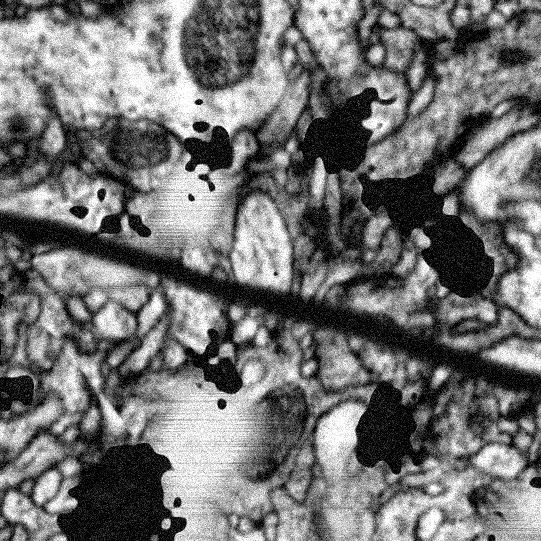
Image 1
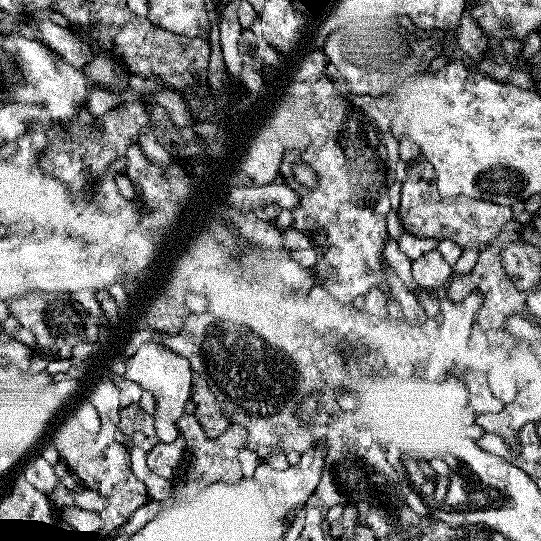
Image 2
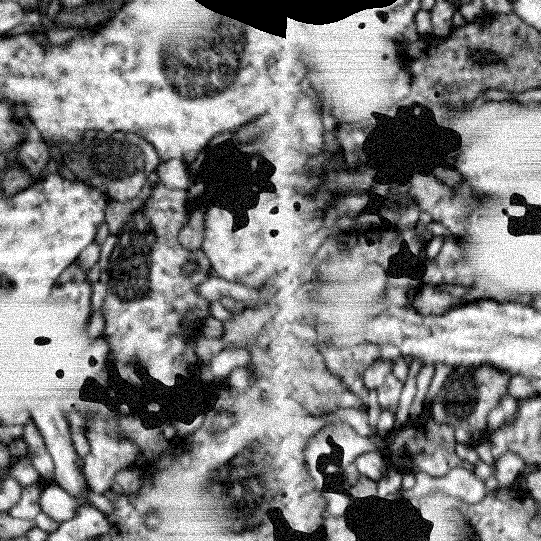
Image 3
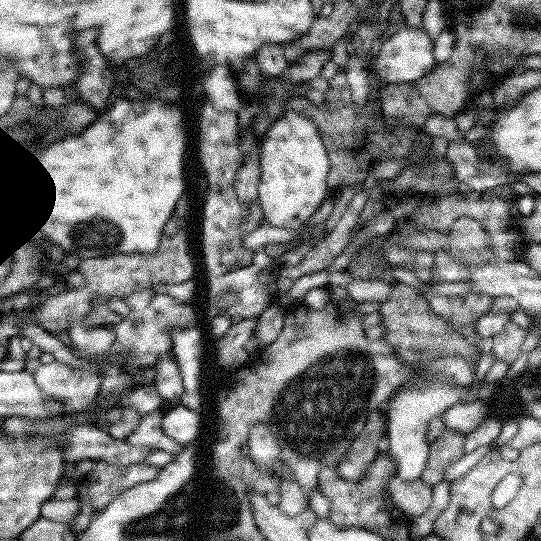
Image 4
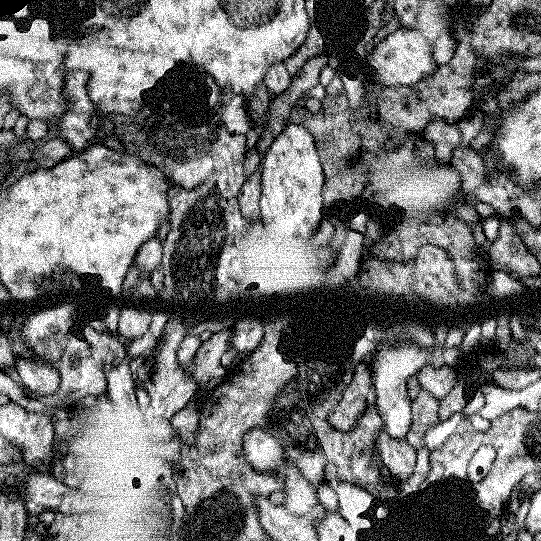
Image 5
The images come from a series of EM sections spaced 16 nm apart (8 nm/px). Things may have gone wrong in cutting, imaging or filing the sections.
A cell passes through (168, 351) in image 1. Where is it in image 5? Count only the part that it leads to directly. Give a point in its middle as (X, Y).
(187, 350)

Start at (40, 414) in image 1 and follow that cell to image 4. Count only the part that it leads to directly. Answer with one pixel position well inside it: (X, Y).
(76, 388)

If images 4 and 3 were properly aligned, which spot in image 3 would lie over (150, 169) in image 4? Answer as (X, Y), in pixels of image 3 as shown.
(62, 229)

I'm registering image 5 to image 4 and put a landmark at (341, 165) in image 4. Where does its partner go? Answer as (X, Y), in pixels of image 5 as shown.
(336, 177)

